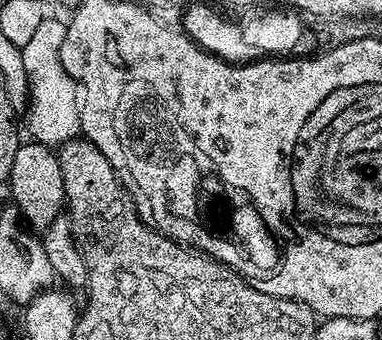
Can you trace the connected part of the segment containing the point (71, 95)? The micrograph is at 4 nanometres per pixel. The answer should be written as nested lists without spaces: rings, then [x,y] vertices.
[[[48,18],[36,28],[36,33],[21,47],[24,68],[29,80],[29,96],[24,117],[29,134],[45,146],[57,148],[81,133],[79,89],[60,60],[60,45],[66,35],[66,25]]]

